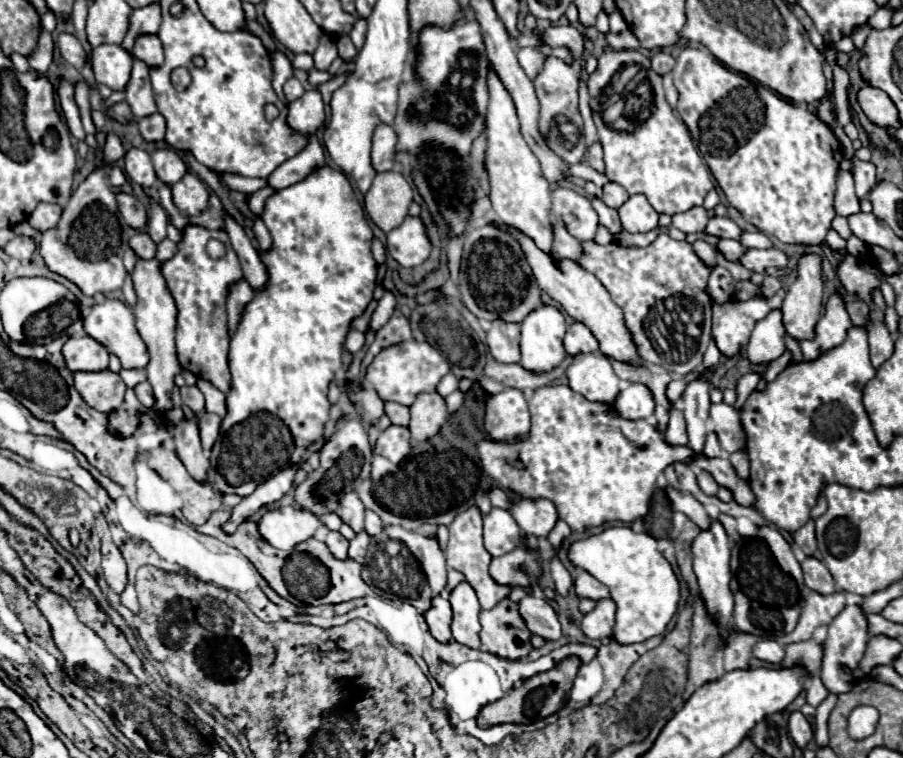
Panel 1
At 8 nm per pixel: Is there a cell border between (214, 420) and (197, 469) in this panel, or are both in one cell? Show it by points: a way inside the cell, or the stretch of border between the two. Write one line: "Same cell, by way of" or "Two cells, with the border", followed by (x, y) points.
Two cells, with the border (196, 419), (197, 428), (200, 432), (201, 444), (203, 450), (207, 454)

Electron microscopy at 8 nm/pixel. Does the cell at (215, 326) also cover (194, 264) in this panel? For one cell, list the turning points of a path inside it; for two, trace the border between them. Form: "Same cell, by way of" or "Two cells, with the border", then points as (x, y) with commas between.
Same cell, by way of (221, 307)

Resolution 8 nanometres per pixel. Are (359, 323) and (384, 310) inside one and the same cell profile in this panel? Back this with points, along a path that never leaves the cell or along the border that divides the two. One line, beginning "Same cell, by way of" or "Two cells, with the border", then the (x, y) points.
Two cells, with the border (367, 331), (370, 324), (370, 319), (372, 318), (372, 313), (376, 310), (377, 302)

